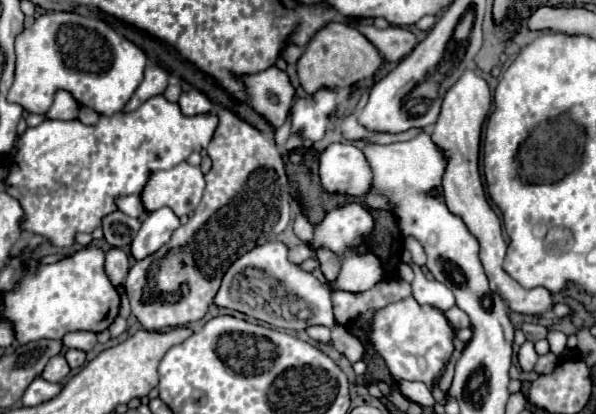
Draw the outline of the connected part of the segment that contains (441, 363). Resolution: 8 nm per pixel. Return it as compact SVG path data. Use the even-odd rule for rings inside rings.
M407 297L403 301L379 309L371 317L371 333L367 341L375 349L375 353L383 357L389 373L395 379L423 381L429 389L433 389L433 383L441 377L455 351L453 345L455 337L457 331L449 325L445 313L429 305L421 307L415 301L415 297Z

